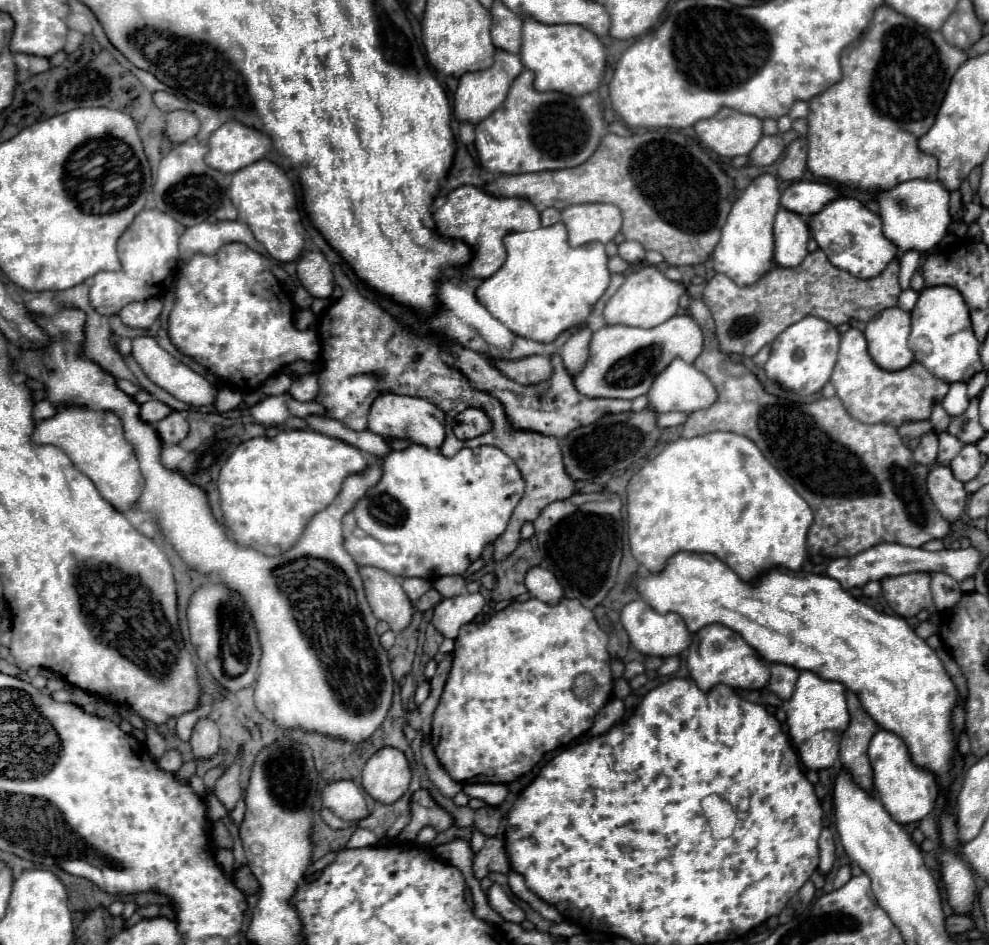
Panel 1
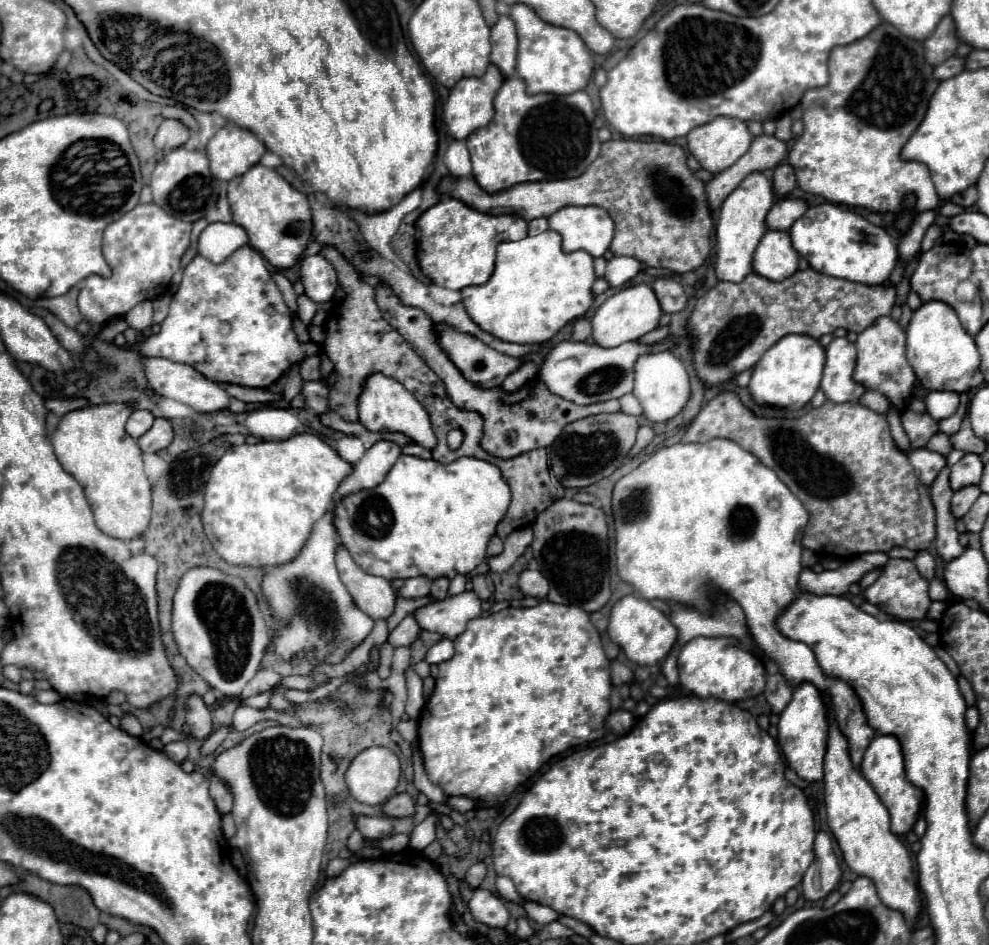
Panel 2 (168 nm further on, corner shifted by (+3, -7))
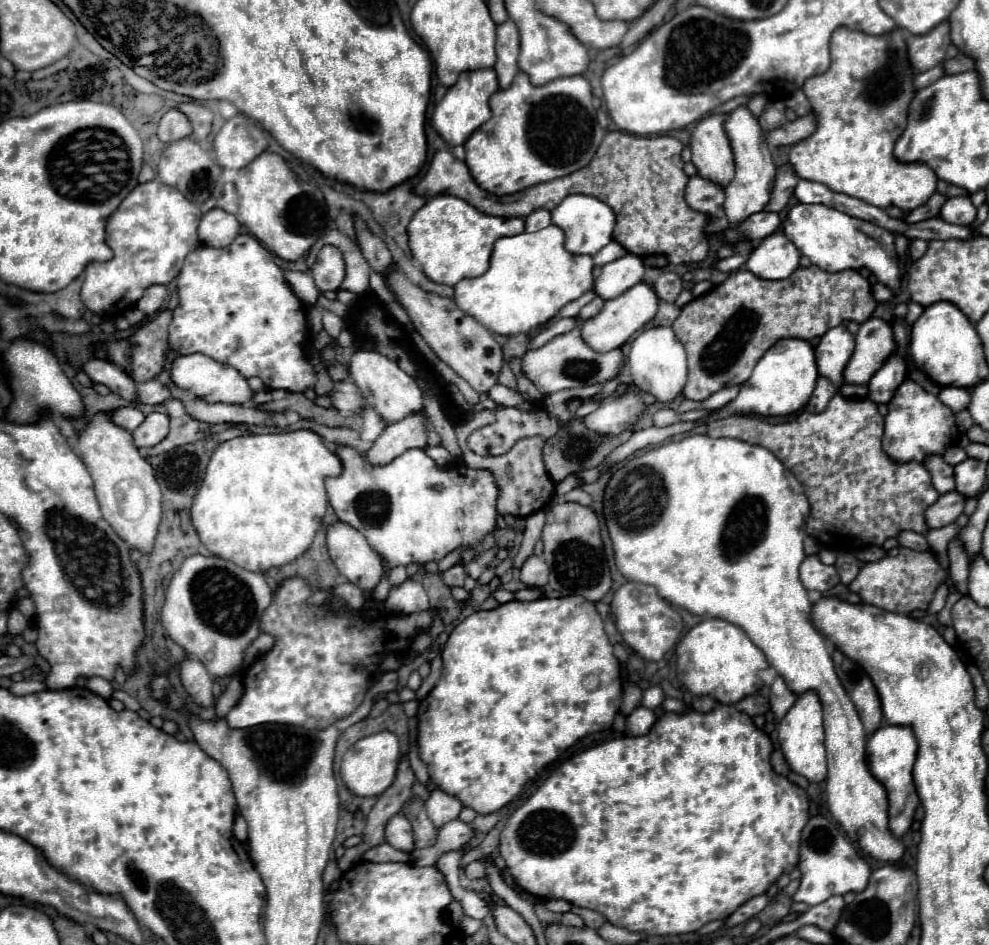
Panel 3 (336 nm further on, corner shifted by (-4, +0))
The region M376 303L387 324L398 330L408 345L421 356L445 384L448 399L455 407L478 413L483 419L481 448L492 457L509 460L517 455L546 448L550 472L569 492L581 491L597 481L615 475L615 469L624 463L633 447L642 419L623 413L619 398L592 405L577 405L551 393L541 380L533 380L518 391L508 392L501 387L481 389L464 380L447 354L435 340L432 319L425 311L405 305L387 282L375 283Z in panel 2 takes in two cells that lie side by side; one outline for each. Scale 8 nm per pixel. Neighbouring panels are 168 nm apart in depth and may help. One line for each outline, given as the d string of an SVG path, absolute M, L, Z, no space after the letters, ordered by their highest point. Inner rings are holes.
M377 281L374 288L377 306L379 306L383 317L386 318L387 324L398 330L408 345L411 345L411 348L421 356L428 367L440 377L445 384L446 395L453 405L463 411L481 415L483 419L481 448L492 457L509 460L517 455L527 453L527 451L532 451L532 449L548 449L568 423L590 417L592 414L615 413L621 409L619 398L608 399L608 401L592 405L577 405L574 401L568 401L568 399L551 393L538 379L530 381L514 392L504 391L500 386L494 387L494 389L481 389L464 380L459 369L456 369L447 354L443 353L435 340L432 319L425 311L402 303L387 282Z
M621 410L615 413L592 414L568 423L547 449L550 472L569 492L581 491L605 477L615 475L615 469L621 467L621 459L624 463L626 454L629 454L635 444L641 423L641 418Z

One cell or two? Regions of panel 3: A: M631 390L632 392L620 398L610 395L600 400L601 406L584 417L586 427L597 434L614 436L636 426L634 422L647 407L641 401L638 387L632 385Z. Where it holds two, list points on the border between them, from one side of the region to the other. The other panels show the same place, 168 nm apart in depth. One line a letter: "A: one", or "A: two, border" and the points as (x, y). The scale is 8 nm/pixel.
A: one

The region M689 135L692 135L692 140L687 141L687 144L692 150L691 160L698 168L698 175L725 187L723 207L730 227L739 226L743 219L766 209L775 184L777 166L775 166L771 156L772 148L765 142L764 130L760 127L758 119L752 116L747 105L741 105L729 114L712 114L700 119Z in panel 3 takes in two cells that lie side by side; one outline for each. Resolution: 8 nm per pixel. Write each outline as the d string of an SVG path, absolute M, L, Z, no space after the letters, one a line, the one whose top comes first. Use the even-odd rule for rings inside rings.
M741 105L729 112L725 130L732 145L736 168L734 179L725 186L723 207L730 227L735 227L751 214L766 209L775 184L777 166L771 156L772 148L765 142L764 130L760 127L758 119L752 116L747 105Z
M721 113L700 119L689 132L692 140L687 141L698 175L723 187L734 179L736 168L732 145L725 130L728 118L728 113Z

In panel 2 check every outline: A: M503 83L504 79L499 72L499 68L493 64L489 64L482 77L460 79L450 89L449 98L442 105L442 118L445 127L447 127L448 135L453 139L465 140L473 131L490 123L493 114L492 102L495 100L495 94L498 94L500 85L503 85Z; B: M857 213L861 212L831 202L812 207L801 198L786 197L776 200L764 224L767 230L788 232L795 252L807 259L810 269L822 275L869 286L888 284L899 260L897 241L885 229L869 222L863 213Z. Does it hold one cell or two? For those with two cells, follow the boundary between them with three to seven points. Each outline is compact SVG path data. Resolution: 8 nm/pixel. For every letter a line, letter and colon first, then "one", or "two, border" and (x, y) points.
A: one
B: two, border (808, 205), (804, 212), (787, 229), (788, 231)

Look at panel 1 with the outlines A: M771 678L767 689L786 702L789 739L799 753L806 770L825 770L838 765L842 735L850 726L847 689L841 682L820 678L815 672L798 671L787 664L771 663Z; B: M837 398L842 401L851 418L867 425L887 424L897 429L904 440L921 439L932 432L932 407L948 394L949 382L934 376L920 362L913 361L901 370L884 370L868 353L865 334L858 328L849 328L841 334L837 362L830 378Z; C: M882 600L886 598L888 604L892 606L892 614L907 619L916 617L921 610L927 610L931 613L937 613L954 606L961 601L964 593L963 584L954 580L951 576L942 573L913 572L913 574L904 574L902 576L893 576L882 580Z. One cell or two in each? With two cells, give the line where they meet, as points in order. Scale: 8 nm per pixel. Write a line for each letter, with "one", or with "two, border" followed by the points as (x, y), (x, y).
A: two, border (799, 671), (793, 692), (786, 702)
B: two, border (929, 419), (907, 421), (896, 428)
C: two, border (931, 575), (930, 593), (933, 606), (938, 611)

